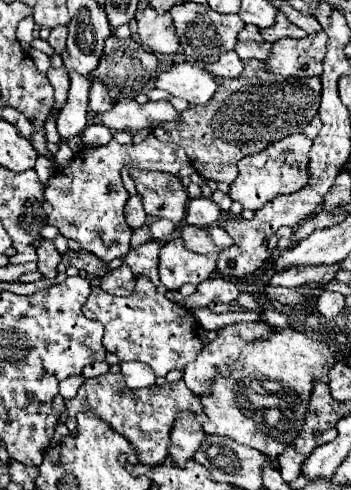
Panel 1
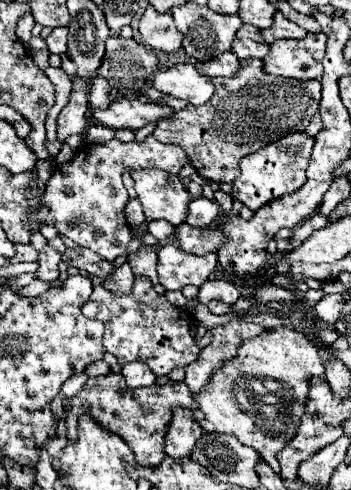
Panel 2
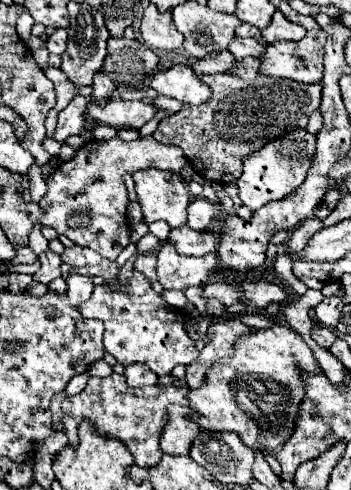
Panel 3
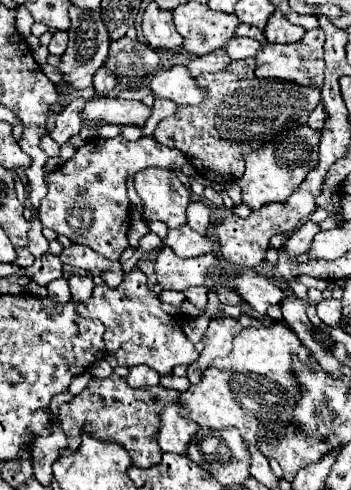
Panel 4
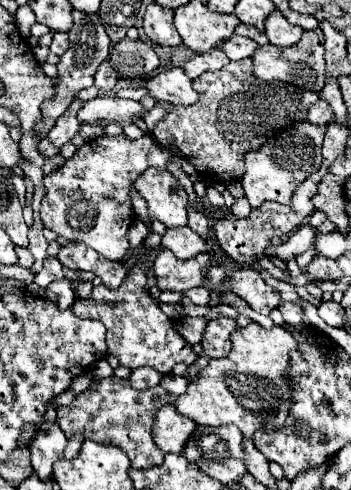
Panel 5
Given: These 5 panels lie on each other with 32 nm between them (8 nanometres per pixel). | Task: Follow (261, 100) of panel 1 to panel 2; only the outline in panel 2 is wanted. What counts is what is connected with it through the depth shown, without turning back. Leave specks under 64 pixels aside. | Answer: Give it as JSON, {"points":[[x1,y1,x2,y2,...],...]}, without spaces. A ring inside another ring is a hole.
{"points":[[242,60,236,76,210,78,214,96,202,106,186,106,168,120,160,120,156,130,166,132,166,138,156,138,166,144,178,144,188,154,188,160,198,174,212,182,232,184,238,178,238,164,244,156,264,148,266,144,290,134,306,130,310,118,320,106,320,82,280,78,262,72,262,60]]}

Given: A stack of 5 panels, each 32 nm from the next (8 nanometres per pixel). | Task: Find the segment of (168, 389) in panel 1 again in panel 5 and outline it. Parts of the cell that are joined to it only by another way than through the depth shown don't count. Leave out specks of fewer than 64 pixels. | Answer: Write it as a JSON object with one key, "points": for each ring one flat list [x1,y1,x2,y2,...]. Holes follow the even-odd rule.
{"points":[[110,376,104,380,98,380,96,388,88,388,86,392,78,394,76,400,68,406,58,408,58,420,60,428,64,430,68,438,68,446,64,448,62,458,76,458,80,454,84,440,94,440,98,444,112,444,126,452,130,458,132,468,146,470,152,466,160,466,164,462,164,452,156,448,152,442,152,422,156,410,166,403,168,393,160,385,156,386,152,394,152,388,148,390,134,390,128,380],[160,390,160,399,157,391],[161,401,161,402,160,402]]}

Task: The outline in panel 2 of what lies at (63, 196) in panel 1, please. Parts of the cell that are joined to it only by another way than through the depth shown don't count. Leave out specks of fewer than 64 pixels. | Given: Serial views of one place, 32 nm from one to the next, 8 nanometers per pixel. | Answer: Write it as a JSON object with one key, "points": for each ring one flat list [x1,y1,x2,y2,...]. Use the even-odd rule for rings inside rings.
{"points":[[154,136,142,142,120,142,110,140,106,144,84,144,68,164,60,164,46,182,42,206,50,212,44,224,54,226,62,236,70,238,78,246,98,252,104,260,112,262,132,238,132,230,124,218,124,206,128,202,128,190,122,184,122,174,131,168,135,170,160,169,178,175,180,168,188,164,182,148,176,144,162,144]]}

